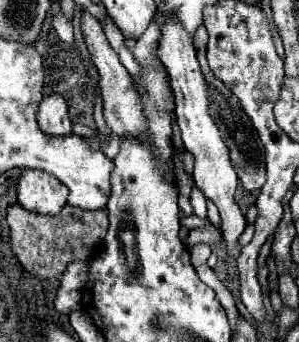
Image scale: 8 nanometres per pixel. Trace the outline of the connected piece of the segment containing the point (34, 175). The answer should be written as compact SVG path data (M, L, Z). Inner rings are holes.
M25 170L17 184L19 204L37 214L59 214L67 194L67 186L43 170Z

